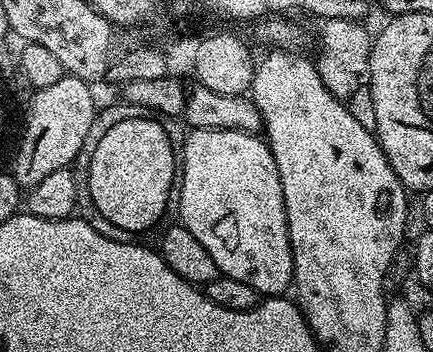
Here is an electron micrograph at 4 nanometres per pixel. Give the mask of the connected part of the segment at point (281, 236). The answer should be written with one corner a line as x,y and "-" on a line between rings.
191,130
180,158
184,165
179,209
181,226
186,227
204,249
208,249
221,274
236,277
236,281
244,281
244,285
252,285
262,297
278,297
289,292
294,282
294,254
290,248
280,173
269,142
248,131

